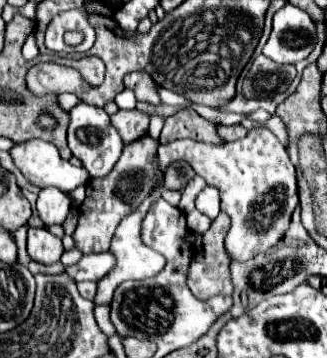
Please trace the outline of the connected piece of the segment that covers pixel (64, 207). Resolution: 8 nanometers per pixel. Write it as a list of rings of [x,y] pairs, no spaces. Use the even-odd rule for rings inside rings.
[[[45,187],[39,191],[37,211],[39,211],[39,217],[43,219],[45,225],[63,223],[63,219],[69,213],[69,205],[71,205],[69,195],[59,191],[57,187]]]

